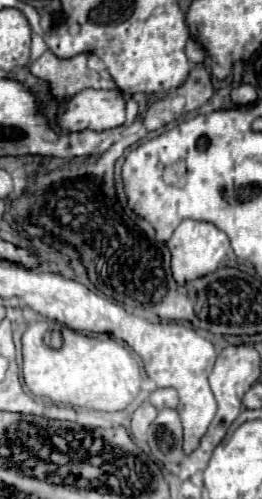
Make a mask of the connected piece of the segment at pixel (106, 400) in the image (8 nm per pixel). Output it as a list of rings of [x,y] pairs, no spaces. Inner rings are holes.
[[[37,321],[23,333],[21,345],[25,387],[35,397],[89,411],[123,411],[139,395],[139,365],[131,353],[113,339],[97,339],[51,321]],[[51,331],[59,331],[61,347],[51,345]]]

